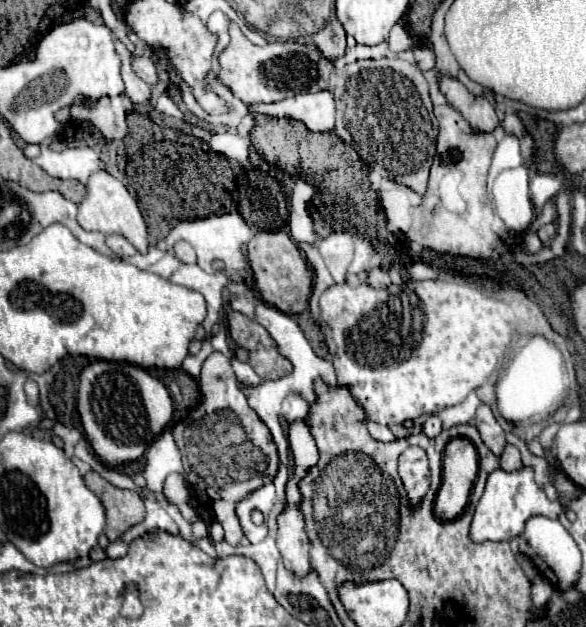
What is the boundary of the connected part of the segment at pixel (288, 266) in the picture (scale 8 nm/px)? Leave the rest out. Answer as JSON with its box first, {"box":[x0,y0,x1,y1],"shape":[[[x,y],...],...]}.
{"box":[248,231,314,313],"shape":[[[278,231],[278,233],[258,233],[248,241],[248,259],[252,265],[256,289],[260,291],[262,299],[278,307],[280,311],[286,313],[296,313],[302,311],[304,305],[308,305],[310,293],[312,293],[312,281],[314,273],[302,255],[300,247],[288,237],[288,233]]]}

